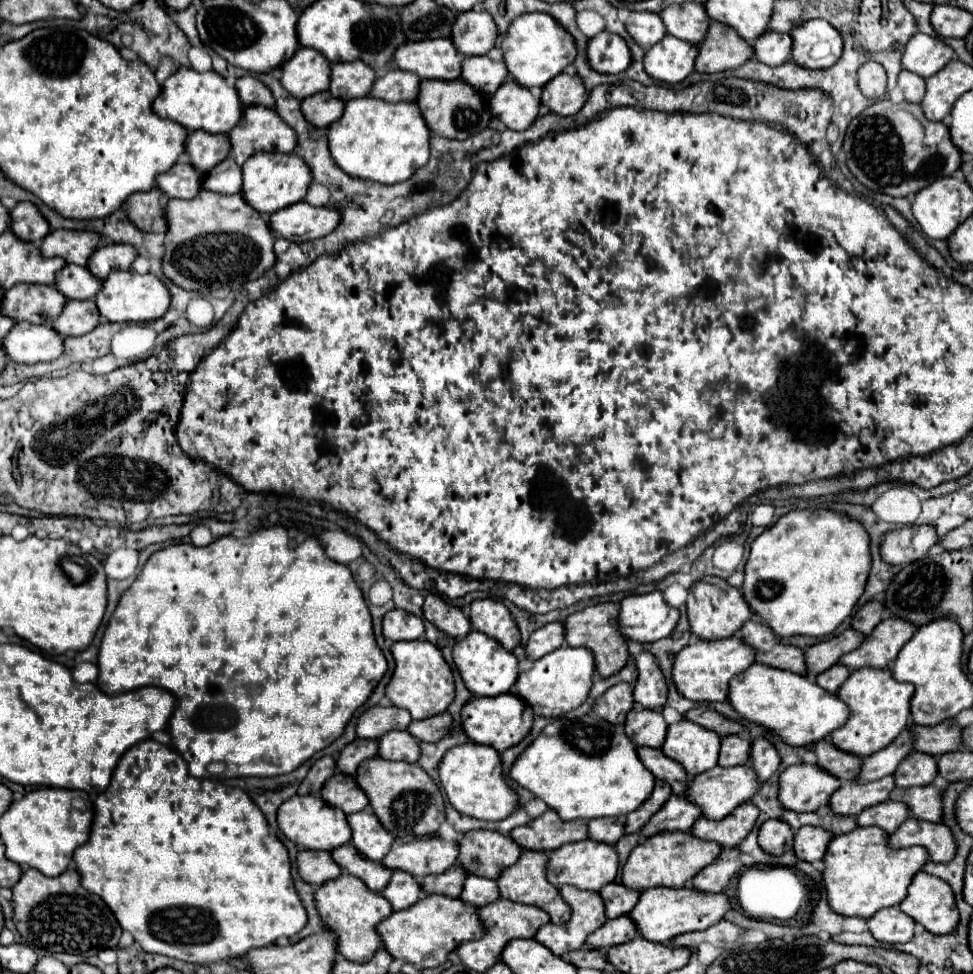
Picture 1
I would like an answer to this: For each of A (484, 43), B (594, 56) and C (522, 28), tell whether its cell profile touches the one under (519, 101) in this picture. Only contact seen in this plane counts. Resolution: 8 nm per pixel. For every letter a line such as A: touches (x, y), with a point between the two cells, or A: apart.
A: apart
B: apart
C: touches (518, 83)

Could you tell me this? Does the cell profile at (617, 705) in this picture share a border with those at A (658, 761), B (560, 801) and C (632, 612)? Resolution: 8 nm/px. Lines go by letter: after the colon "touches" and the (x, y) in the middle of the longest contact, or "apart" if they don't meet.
A: apart
B: touches (605, 720)
C: apart

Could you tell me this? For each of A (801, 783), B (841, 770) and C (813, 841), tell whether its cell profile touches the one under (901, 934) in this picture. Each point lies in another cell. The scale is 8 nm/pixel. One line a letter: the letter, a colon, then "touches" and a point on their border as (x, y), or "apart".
A: apart
B: apart
C: apart

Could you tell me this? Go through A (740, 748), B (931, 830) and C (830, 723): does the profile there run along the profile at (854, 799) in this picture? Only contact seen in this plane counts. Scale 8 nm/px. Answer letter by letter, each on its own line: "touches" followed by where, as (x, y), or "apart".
A: apart
B: apart
C: apart

